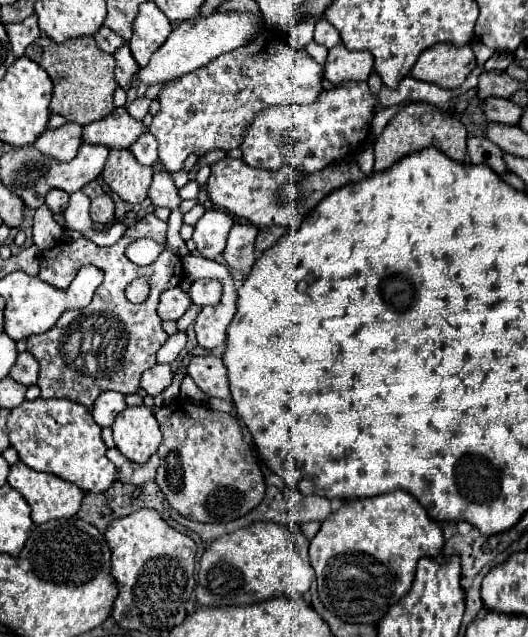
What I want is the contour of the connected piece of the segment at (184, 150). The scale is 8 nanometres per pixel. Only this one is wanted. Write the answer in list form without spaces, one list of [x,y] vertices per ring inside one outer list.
[[[257,29],[255,39],[245,43],[243,47],[219,55],[213,59],[213,63],[207,63],[205,67],[183,75],[181,79],[169,83],[165,89],[161,89],[157,101],[161,103],[161,111],[153,117],[151,123],[151,133],[159,141],[159,161],[169,173],[181,171],[185,159],[191,153],[203,155],[213,149],[235,149],[243,141],[243,131],[249,127],[249,123],[255,119],[255,115],[267,107],[273,105],[309,105],[315,103],[323,91],[321,85],[323,79],[323,67],[315,63],[309,53],[303,51],[293,51],[289,43],[275,31],[269,29]]]

